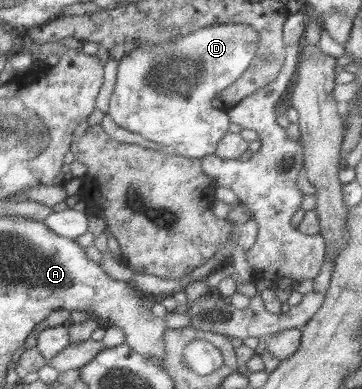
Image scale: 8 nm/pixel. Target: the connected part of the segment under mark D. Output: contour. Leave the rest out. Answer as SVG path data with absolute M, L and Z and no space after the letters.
M222 24L211 27L202 28L199 31L186 35L176 42L166 42L160 46L146 46L131 51L127 57L119 56L119 69L117 73L116 86L110 98L110 106L108 114L112 117L113 122L120 128L139 134L147 144L157 146L164 150L170 150L178 155L185 155L189 158L202 158L216 153L220 145L220 141L224 139L224 135L231 132L232 119L229 112L222 111L213 103L218 93L231 87L232 84L238 82L246 74L246 71L251 67L252 61L256 58L260 47L260 33L250 25L245 24Z

